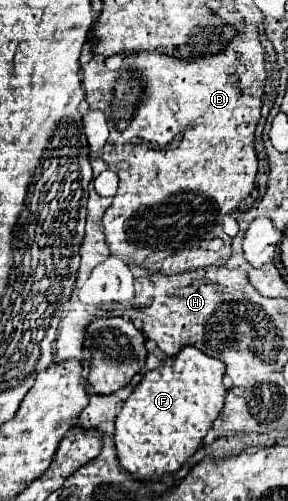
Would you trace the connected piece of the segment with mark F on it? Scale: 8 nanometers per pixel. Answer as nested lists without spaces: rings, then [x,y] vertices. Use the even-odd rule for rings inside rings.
[[[191,345],[183,347],[183,351],[171,357],[171,361],[159,365],[153,371],[147,371],[139,381],[139,385],[129,395],[129,399],[123,403],[115,419],[113,441],[117,447],[119,465],[127,473],[139,473],[139,475],[165,475],[177,471],[201,447],[207,429],[223,409],[225,401],[225,387],[221,383],[223,375],[225,375],[225,365],[221,361],[203,355],[199,349]]]

